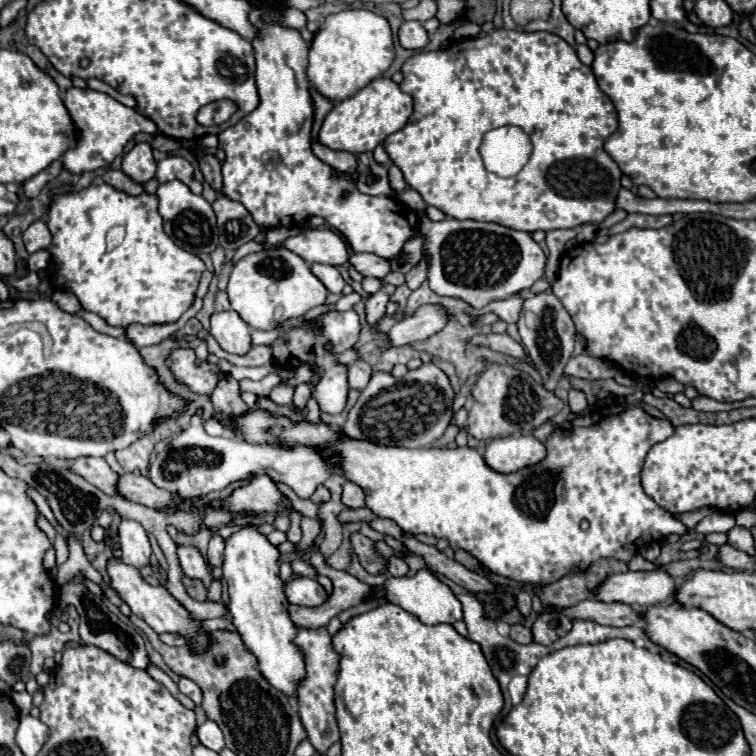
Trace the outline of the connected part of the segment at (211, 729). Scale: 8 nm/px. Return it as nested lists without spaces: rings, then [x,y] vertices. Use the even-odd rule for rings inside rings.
[[[206,721],[204,725],[200,725],[196,733],[198,733],[200,743],[204,743],[208,749],[212,749],[212,751],[224,749],[224,735],[214,721]]]

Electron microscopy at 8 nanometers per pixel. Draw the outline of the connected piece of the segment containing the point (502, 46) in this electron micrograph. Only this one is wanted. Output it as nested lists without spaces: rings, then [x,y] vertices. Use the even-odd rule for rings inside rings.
[[[494,29],[492,33],[486,33],[484,37],[476,37],[476,39],[462,39],[460,43],[454,43],[446,49],[438,49],[438,51],[422,51],[412,55],[410,59],[404,61],[402,65],[402,83],[400,89],[408,95],[412,95],[414,99],[414,111],[408,119],[408,123],[404,125],[404,129],[388,135],[384,139],[384,149],[388,153],[388,157],[394,161],[394,165],[400,167],[400,171],[404,173],[406,183],[420,193],[420,197],[426,201],[426,205],[432,205],[440,211],[444,211],[448,217],[454,219],[474,219],[474,221],[492,221],[492,223],[500,223],[504,227],[510,229],[518,229],[518,231],[552,231],[552,229],[574,229],[580,227],[584,223],[602,223],[610,213],[614,213],[616,209],[616,195],[620,189],[620,177],[622,171],[618,169],[618,165],[610,159],[610,155],[604,151],[604,141],[618,129],[618,115],[616,109],[612,105],[612,101],[608,99],[608,95],[604,95],[596,83],[596,77],[592,73],[592,69],[588,65],[584,65],[578,57],[576,51],[558,35],[552,33],[524,33],[524,31],[506,31],[506,29]],[[502,125],[518,125],[524,127],[524,131],[528,131],[532,145],[534,145],[534,153],[528,161],[528,165],[514,177],[508,179],[500,179],[498,175],[492,175],[488,171],[484,171],[484,165],[480,163],[480,139],[484,135],[484,131],[490,131],[492,127],[502,127]]]

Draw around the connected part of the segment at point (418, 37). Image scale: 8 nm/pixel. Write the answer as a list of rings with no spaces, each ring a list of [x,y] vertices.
[[[404,21],[398,29],[398,41],[404,49],[422,49],[428,43],[428,33],[418,21]]]

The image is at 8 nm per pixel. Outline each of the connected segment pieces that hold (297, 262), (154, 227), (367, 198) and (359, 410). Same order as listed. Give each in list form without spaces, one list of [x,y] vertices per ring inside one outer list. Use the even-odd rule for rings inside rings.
[[[286,247],[250,253],[236,261],[226,293],[232,309],[238,311],[248,325],[262,331],[270,331],[290,317],[302,317],[310,309],[324,305],[328,297],[328,289],[316,275],[312,275],[304,259],[288,251]]]
[[[90,185],[84,191],[78,193],[68,193],[68,195],[58,195],[54,197],[50,209],[48,209],[48,229],[52,231],[52,247],[48,249],[52,255],[52,285],[56,289],[70,289],[82,303],[86,311],[98,313],[102,319],[106,319],[110,325],[130,325],[130,323],[142,323],[142,325],[154,325],[154,323],[176,323],[182,313],[192,305],[196,287],[200,281],[202,271],[206,269],[200,257],[186,253],[184,249],[176,247],[172,239],[164,233],[162,219],[158,213],[158,203],[156,195],[138,195],[130,197],[114,187],[104,185]],[[112,225],[122,225],[126,229],[126,237],[122,245],[112,249],[110,253],[106,251],[104,245],[94,245],[92,241],[94,235],[106,235],[106,229]],[[140,287],[140,311],[126,311],[126,299],[130,301],[130,295],[136,293]]]
[[[270,11],[266,19],[256,25],[256,37],[252,39],[254,57],[256,57],[256,87],[260,95],[260,105],[240,119],[234,127],[228,127],[218,135],[220,149],[226,153],[226,161],[222,165],[224,175],[224,195],[228,199],[240,201],[256,219],[262,229],[274,227],[298,227],[308,221],[312,215],[324,217],[334,229],[338,229],[350,243],[350,247],[358,253],[374,253],[384,259],[400,257],[402,245],[408,237],[418,231],[418,217],[412,209],[402,203],[392,201],[386,195],[364,195],[354,189],[354,183],[334,173],[326,163],[322,163],[312,153],[312,123],[314,123],[314,103],[310,95],[310,83],[306,75],[308,67],[308,45],[302,39],[298,29],[288,29],[278,23],[278,13]],[[350,191],[346,199],[342,193]]]
[[[422,365],[396,379],[390,373],[372,373],[370,383],[360,393],[356,405],[350,409],[340,433],[348,439],[370,441],[376,445],[396,447],[430,447],[440,439],[450,425],[454,411],[454,389],[446,373],[436,365]]]

